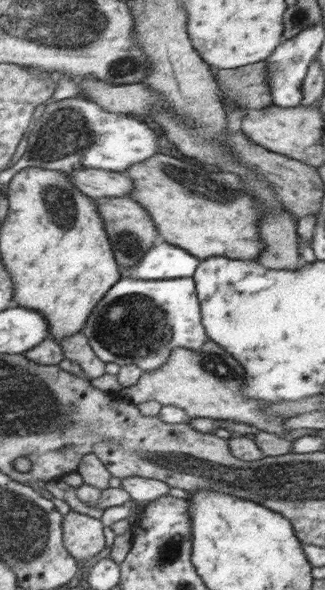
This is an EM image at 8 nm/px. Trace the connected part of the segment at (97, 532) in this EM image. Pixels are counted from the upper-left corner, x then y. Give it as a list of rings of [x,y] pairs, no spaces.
[[[76,511],[63,516],[62,530],[66,549],[84,563],[106,549],[105,523]]]

